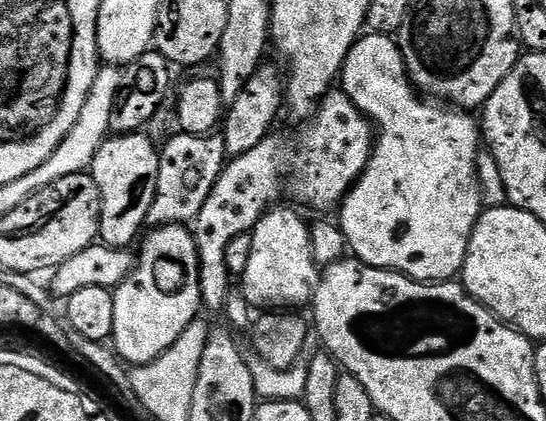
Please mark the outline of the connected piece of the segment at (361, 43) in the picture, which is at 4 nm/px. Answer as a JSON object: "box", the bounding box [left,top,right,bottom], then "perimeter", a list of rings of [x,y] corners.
{"box":[340,33,484,283],"perimeter":[[[366,33],[350,46],[342,66],[340,87],[367,115],[377,135],[366,172],[340,204],[340,226],[347,248],[353,258],[370,267],[399,271],[401,275],[420,283],[453,280],[462,270],[470,235],[484,210],[478,175],[479,120],[453,105],[445,107],[441,102],[423,97],[406,73],[401,47],[389,35]]]}

